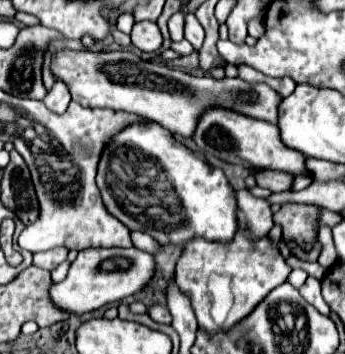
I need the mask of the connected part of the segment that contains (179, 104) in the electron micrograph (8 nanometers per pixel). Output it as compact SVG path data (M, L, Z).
M58 50L52 56L50 72L56 80L64 82L72 94L72 100L86 108L112 108L124 110L136 116L144 116L172 134L192 138L196 122L206 108L220 106L236 110L244 116L266 120L276 124L276 112L282 98L266 84L248 84L242 78L204 78L192 76L182 70L170 70L168 66L140 60L132 52L92 52L92 50Z

